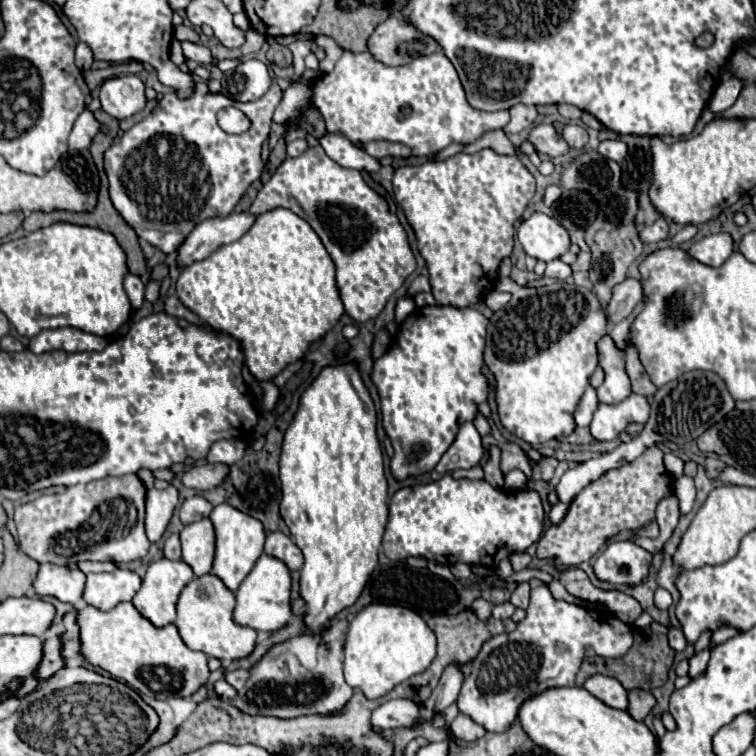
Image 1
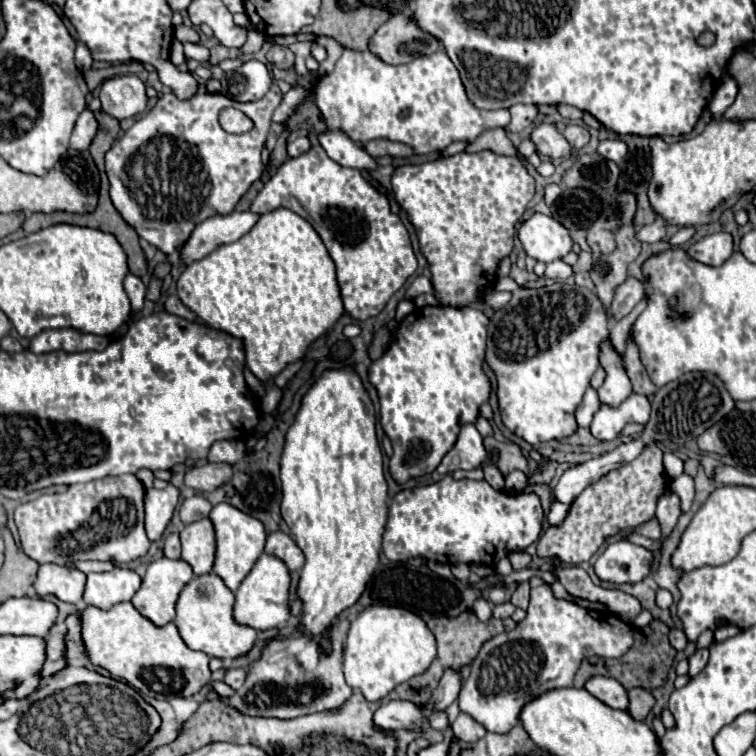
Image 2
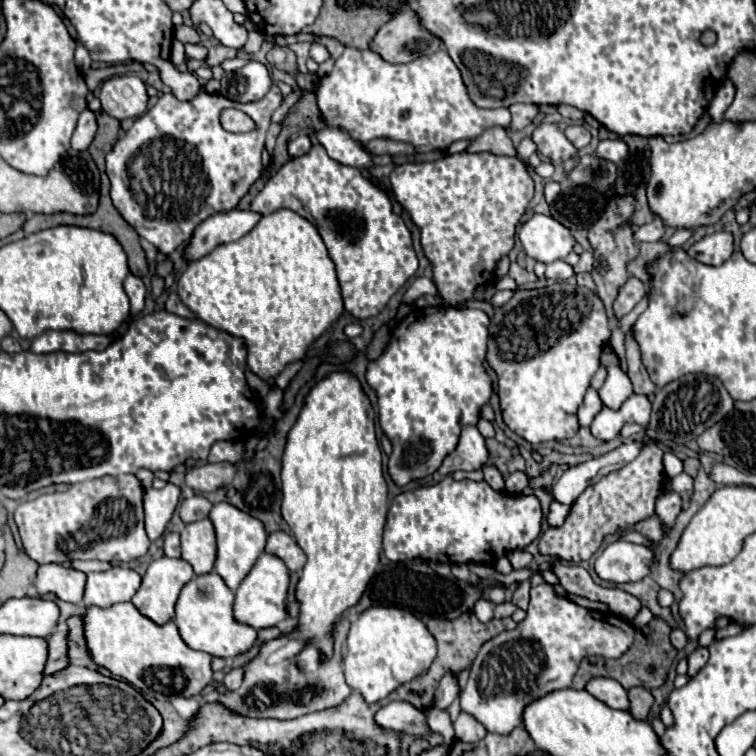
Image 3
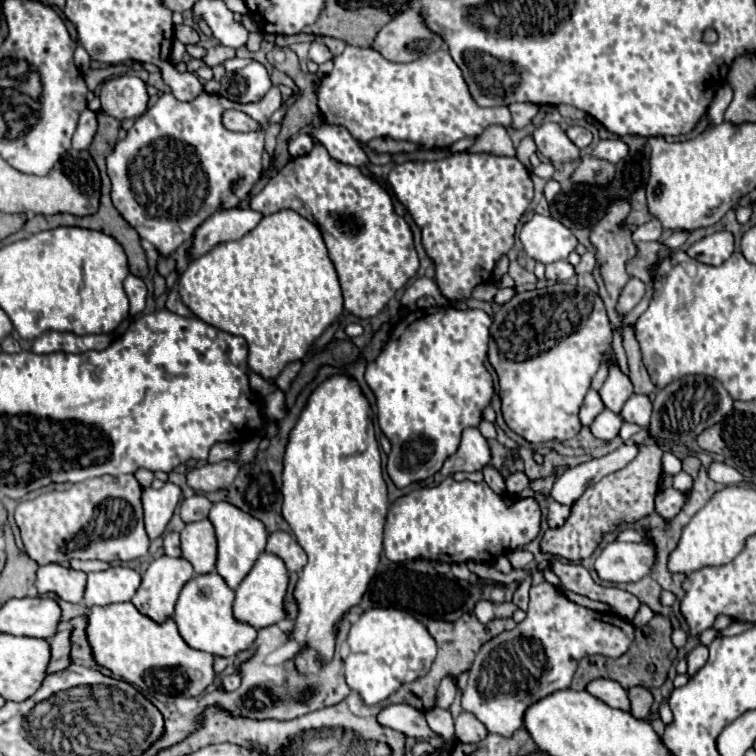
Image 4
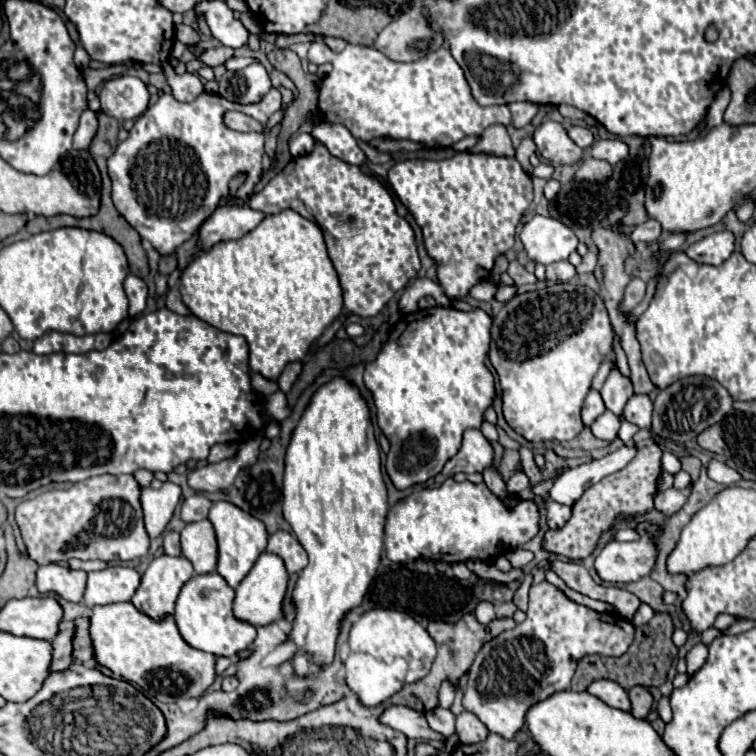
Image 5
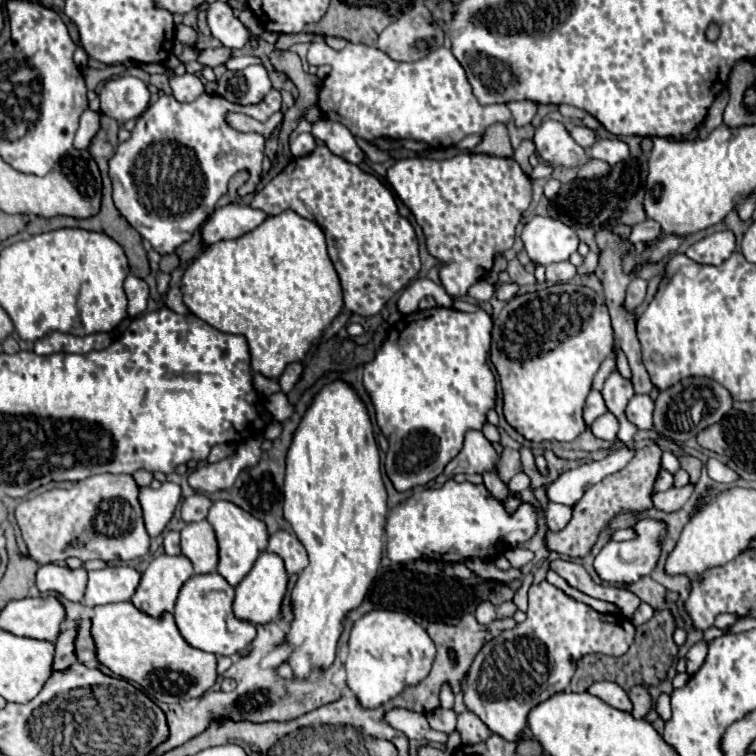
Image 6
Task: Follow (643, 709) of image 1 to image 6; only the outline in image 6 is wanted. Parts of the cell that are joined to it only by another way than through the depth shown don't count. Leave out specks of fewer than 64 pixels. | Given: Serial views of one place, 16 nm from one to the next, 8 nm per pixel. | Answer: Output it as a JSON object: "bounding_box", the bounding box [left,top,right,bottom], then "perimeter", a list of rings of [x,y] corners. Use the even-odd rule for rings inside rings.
{"bounding_box":[628,686,652,718],"perimeter":[[[634,686],[634,688],[630,688],[628,696],[630,696],[632,704],[634,704],[632,716],[634,718],[644,718],[648,714],[648,710],[652,708],[652,698],[650,698],[648,690],[644,686]]]}

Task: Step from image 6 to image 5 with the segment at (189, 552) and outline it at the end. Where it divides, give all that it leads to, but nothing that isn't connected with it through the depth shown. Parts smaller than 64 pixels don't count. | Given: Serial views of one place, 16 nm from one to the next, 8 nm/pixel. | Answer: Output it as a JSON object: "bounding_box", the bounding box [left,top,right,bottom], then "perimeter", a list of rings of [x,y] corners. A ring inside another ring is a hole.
{"bounding_box":[182,520,218,574],"perimeter":[[[208,520],[186,524],[182,534],[182,556],[186,556],[198,574],[216,570],[218,546],[214,528]]]}

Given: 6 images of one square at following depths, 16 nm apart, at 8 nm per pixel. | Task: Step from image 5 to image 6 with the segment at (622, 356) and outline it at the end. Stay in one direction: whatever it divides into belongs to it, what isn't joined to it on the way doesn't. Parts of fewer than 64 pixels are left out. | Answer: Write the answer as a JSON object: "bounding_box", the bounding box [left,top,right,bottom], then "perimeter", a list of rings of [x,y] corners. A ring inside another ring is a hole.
{"bounding_box":[615,347,632,380],"perimeter":[[[615,347],[615,351],[618,371],[624,378],[631,380],[632,374],[624,352],[618,347]]]}

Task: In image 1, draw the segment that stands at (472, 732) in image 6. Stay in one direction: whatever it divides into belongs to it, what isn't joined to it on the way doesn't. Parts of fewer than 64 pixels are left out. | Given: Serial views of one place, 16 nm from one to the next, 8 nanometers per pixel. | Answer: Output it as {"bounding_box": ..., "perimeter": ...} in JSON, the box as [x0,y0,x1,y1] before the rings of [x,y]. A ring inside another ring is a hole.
{"bounding_box":[450,712,484,742],"perimeter":[[[462,712],[456,716],[456,720],[450,724],[452,728],[452,734],[458,738],[458,740],[464,740],[464,742],[472,742],[472,740],[478,740],[480,736],[484,736],[484,726],[476,724],[470,716],[464,716]]]}

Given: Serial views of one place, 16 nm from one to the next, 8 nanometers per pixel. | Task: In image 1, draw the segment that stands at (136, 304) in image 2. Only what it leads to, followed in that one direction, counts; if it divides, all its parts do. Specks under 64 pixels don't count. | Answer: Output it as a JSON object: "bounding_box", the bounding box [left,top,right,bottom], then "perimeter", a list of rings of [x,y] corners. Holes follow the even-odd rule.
{"bounding_box":[123,274,144,310],"perimeter":[[[128,274],[123,281],[124,290],[126,290],[126,294],[128,294],[128,298],[130,298],[130,304],[132,304],[132,308],[134,310],[140,310],[142,308],[142,302],[144,302],[144,284],[142,284],[142,280],[138,278],[138,276],[134,276],[134,274]]]}

